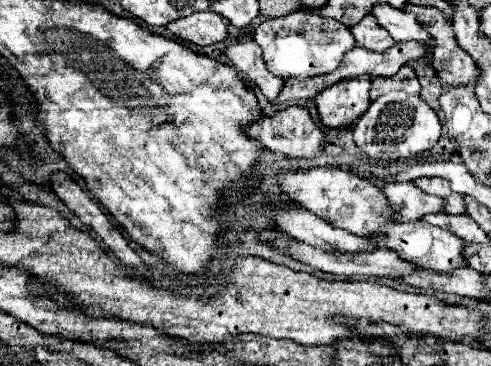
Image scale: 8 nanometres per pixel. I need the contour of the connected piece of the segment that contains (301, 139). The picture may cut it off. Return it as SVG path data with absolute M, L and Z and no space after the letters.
M291 104L285 110L277 112L275 116L263 116L261 120L257 120L251 126L243 126L243 130L249 134L249 138L259 140L267 150L283 154L283 156L291 156L291 158L311 158L319 152L323 152L323 140L325 134L315 126L315 122L311 120L311 114L305 106L301 104Z

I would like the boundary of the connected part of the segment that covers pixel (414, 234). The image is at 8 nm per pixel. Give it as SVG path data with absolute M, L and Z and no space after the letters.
M425 220L417 222L395 222L391 228L383 228L379 236L371 236L371 242L377 248L391 248L397 252L397 256L403 256L403 260L411 260L411 264L419 264L419 268L437 270L437 272L451 272L455 268L465 268L467 258L463 256L463 240L459 240L455 234L431 226Z

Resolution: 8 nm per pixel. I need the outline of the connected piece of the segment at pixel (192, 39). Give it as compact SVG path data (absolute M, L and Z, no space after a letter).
M195 12L187 18L173 20L167 30L185 44L211 46L227 40L227 24L215 12Z

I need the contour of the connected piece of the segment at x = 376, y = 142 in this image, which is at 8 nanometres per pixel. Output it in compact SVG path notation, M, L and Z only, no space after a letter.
M389 92L371 102L369 110L359 118L353 128L353 140L357 148L373 160L397 160L411 158L429 150L441 136L441 122L431 106L417 94Z

